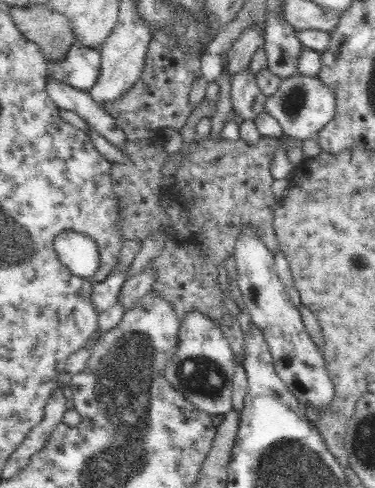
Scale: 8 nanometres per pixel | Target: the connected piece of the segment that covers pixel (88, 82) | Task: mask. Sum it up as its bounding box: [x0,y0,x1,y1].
[48,41,100,92]

